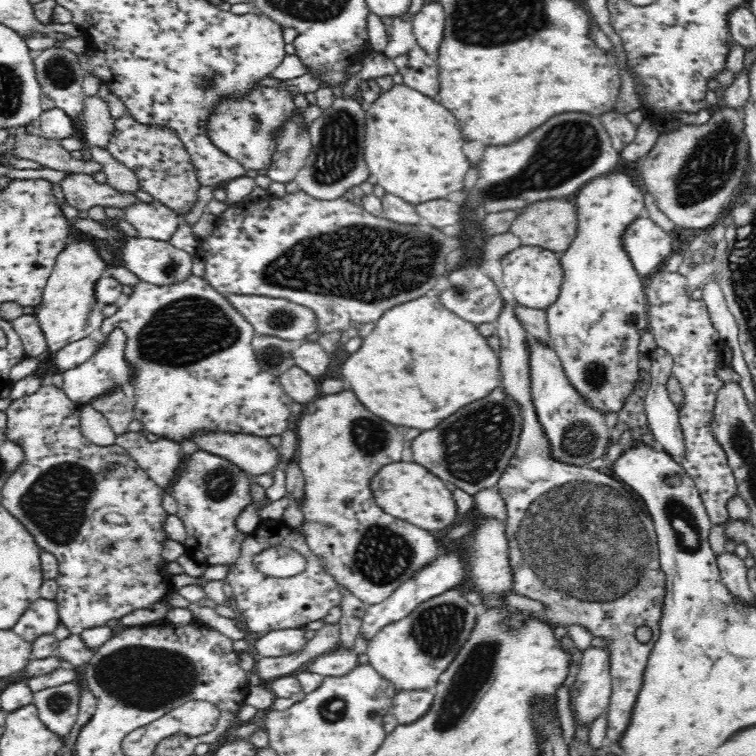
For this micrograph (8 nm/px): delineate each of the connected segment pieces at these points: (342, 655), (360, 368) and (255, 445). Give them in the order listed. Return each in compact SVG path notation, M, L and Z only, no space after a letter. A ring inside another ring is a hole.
M338 647L314 657L310 662L304 663L302 671L316 672L322 676L345 675L358 664L358 654L353 648Z
M424 295L389 308L375 326L372 334L363 338L362 348L342 364L341 372L370 412L396 426L430 430L458 408L484 398L500 386L502 375L497 352L488 346L486 337L478 332L475 324L444 307L439 296Z
M199 431L191 438L202 451L234 463L252 478L270 474L279 462L279 450L260 436Z

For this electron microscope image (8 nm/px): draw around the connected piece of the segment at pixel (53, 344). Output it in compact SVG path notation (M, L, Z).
M73 239L57 256L54 268L52 268L52 274L50 274L50 278L47 278L47 283L43 290L42 304L39 305L38 314L35 316L38 319L38 323L40 323L42 333L44 333L46 345L48 345L46 350L50 354L54 354L53 352L59 351L68 344L90 336L94 330L100 328L105 317L102 314L102 309L97 304L94 284L96 284L98 278L106 274L108 266L104 258L100 256L100 251L98 252L96 246L90 241Z

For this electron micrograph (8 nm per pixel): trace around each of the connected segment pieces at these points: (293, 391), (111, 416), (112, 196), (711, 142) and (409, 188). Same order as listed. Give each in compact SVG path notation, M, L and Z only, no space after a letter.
M294 365L279 376L279 381L284 392L290 396L295 403L306 405L312 400L316 400L318 384L311 374L303 368Z
M120 388L105 392L102 396L96 396L89 404L108 419L117 436L129 432L130 423L135 420L134 403L128 400L128 396Z
M68 173L59 183L65 202L79 211L88 211L93 206L124 209L139 202L134 193L119 192L108 183L100 184L93 176L84 173Z
M719 107L712 108L711 118L705 124L682 124L678 129L672 131L671 133L661 133L654 144L654 148L640 160L638 166L638 174L640 175L640 180L644 180L644 186L646 190L652 194L657 202L657 206L666 217L668 217L675 226L682 228L711 228L714 226L721 218L722 210L732 202L732 193L734 189L738 186L743 185L744 174L748 170L748 137L744 133L744 119L742 109L734 107Z
M394 84L365 109L364 158L371 174L376 176L387 193L395 194L410 204L422 204L430 200L446 199L448 194L464 188L464 176L470 168L468 158L462 152L462 132L456 126L458 120L450 110L436 99L424 96L421 92L409 88L406 84Z

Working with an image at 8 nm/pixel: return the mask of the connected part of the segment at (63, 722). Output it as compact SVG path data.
M72 681L35 692L33 704L36 705L38 716L46 728L67 740L76 724L80 698L80 687L76 681Z

